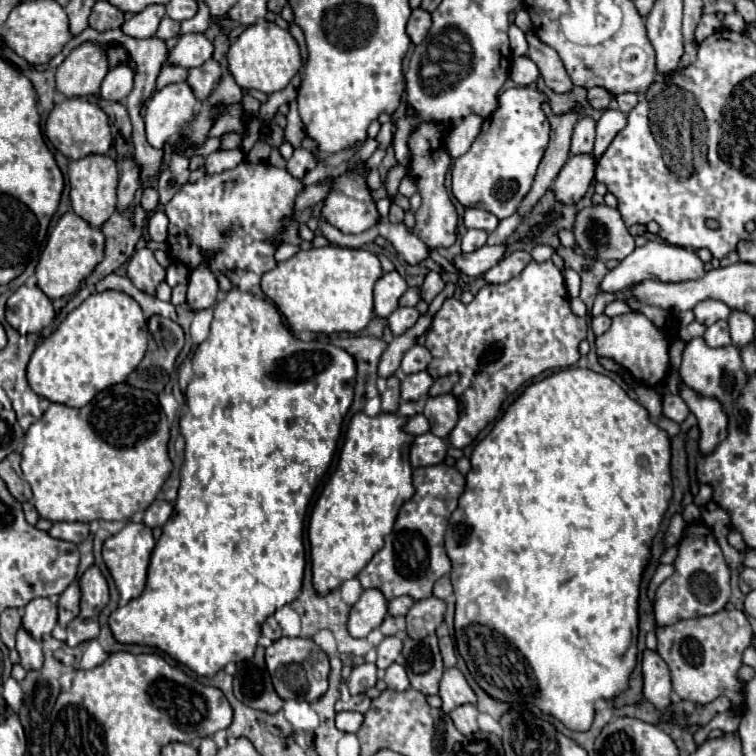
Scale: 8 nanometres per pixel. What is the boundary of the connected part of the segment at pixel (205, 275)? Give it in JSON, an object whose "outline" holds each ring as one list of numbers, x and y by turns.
{"outline":[[205,261,199,269,191,271,191,275,189,275,187,303,193,311,211,309,217,301,215,297,217,297,217,279]]}

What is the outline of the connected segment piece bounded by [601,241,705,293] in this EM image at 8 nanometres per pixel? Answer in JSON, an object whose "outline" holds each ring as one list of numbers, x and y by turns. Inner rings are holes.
{"outline":[[647,241,641,247,635,247,633,253,629,253,615,269,611,269,605,279,601,281,601,289,615,293,621,291,625,287,631,287,643,279,657,279,663,283,679,283,679,281,691,281,691,279,699,279,703,277,703,261,699,259,699,255,691,249,683,249,683,247,675,247,663,241]]}

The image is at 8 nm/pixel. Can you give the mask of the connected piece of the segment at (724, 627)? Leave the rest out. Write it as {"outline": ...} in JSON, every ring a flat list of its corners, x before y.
{"outline":[[723,609,713,617,697,617,657,627,657,653,671,671,673,691,693,703,709,703,719,695,729,697,733,709,745,705,745,683,737,677,743,651,751,645,751,625,743,611]]}

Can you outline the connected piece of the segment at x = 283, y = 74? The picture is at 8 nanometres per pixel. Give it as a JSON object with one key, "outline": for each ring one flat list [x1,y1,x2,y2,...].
{"outline":[[259,21,247,27,229,49,229,71,235,77,237,85,243,89,257,89,263,93,275,93,287,87,287,83,303,67,299,43,287,29,277,27,269,21]]}

